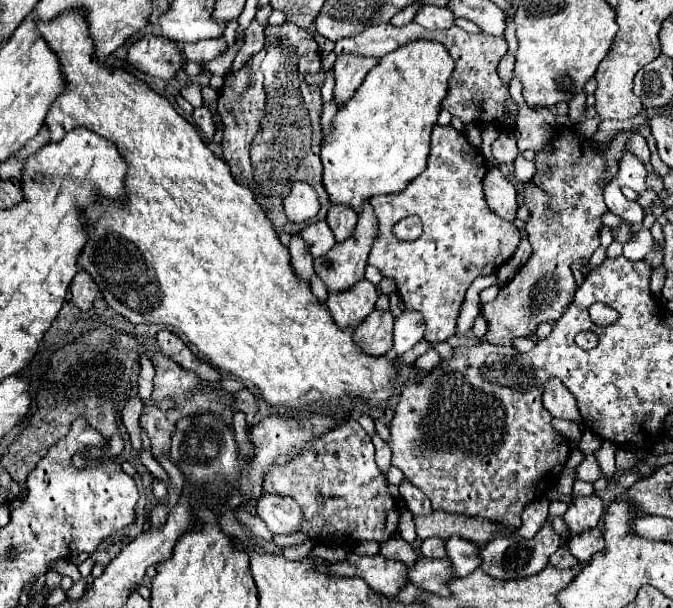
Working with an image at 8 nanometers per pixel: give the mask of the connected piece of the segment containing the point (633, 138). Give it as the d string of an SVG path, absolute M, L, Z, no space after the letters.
M629 133L623 153L625 151L633 151L633 155L637 155L637 159L641 159L641 163L649 163L649 147L641 133Z

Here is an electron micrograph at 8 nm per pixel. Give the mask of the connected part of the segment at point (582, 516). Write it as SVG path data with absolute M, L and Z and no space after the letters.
M589 495L589 497L575 497L563 517L569 527L569 533L577 535L585 529L597 527L603 513L605 513L605 503L597 495Z

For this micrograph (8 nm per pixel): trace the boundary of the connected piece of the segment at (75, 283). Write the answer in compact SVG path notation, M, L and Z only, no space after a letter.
M79 269L77 271L77 275L73 277L73 281L71 281L71 295L73 295L73 303L79 307L79 309L89 309L91 307L91 303L93 303L93 299L97 297L97 285L93 283L93 277L87 273L87 271L83 271L83 269Z

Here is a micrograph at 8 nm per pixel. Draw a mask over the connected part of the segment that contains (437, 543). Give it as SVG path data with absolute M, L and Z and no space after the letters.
M431 537L421 543L421 555L423 557L445 557L445 541Z

